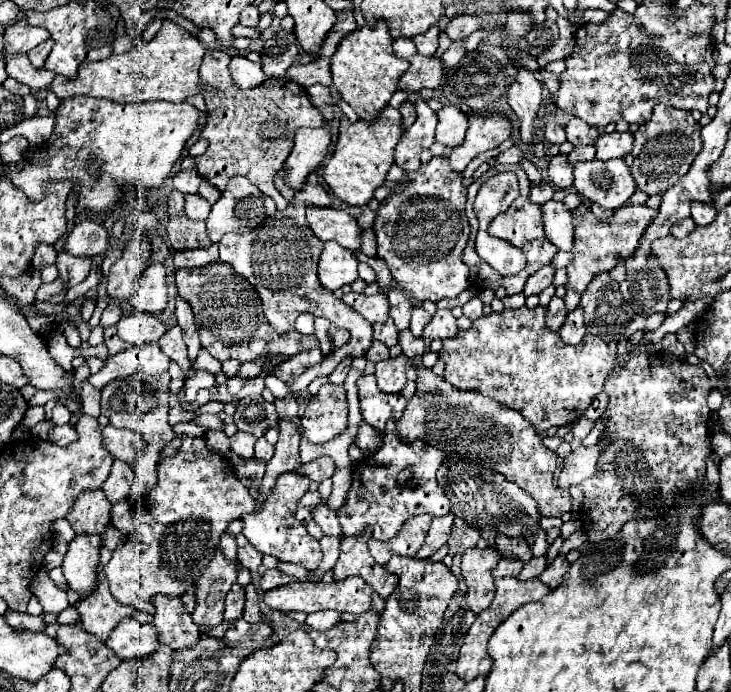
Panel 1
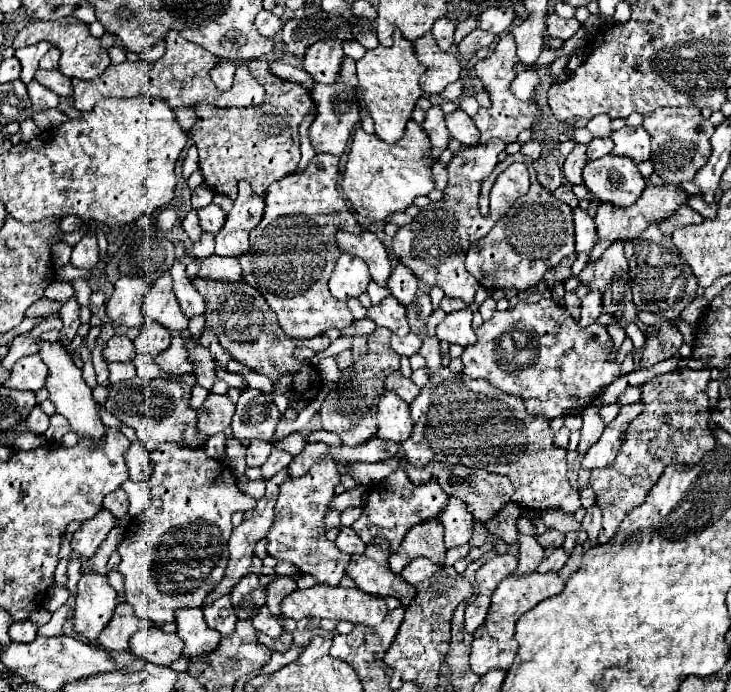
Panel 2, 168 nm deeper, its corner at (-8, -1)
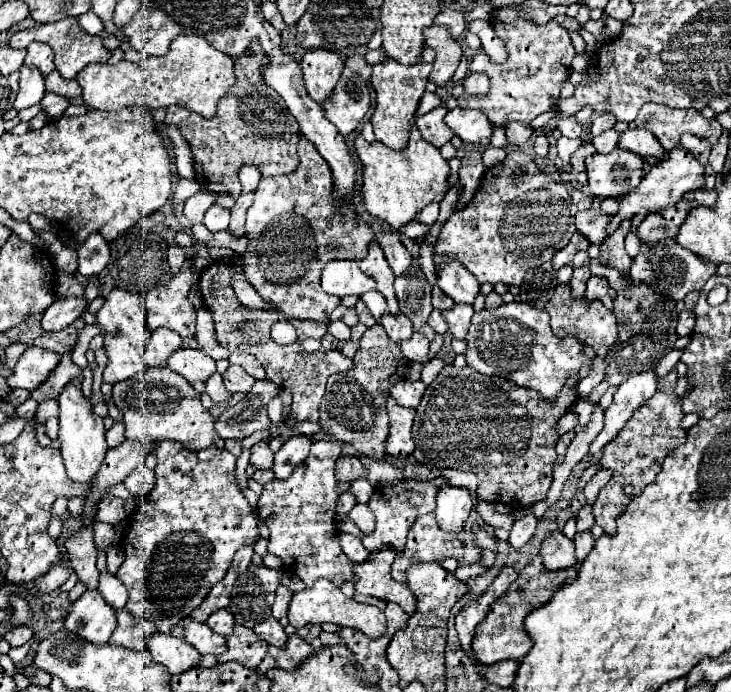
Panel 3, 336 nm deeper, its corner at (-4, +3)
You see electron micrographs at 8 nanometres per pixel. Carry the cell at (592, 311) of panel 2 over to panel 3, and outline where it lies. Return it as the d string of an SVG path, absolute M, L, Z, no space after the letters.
M590 277L586 287L586 301L602 299L608 293L608 281L604 277Z

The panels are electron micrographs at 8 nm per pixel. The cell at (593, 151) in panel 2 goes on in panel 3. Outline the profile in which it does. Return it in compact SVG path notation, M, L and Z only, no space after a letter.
M614 129L604 131L602 135L598 135L598 137L592 139L592 145L596 147L598 153L610 153L610 151L616 149L616 145L618 145L618 135L620 135L620 133L614 131Z

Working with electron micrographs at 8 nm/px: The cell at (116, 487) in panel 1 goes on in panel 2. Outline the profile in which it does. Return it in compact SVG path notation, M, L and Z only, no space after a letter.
M116 489L108 497L104 497L102 507L106 511L110 511L116 521L120 521L122 517L126 517L128 515L128 497L126 497L124 489Z

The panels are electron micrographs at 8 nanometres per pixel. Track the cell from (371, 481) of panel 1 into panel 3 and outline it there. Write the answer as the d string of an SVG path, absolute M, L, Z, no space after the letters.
M442 477L426 482L405 479L389 485L387 489L385 486L376 488L375 490L378 491L374 490L370 501L368 501L368 507L372 509L374 517L376 517L376 529L370 535L362 537L364 547L368 551L378 551L384 545L390 545L396 551L402 551L404 543L406 543L408 529L412 527L412 523L416 521L416 517L434 511L434 507L436 507L436 493L438 493L446 482L447 480Z

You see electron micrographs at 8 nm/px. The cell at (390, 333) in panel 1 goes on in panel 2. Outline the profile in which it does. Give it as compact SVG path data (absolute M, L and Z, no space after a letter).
M408 333L406 337L396 337L392 335L392 349L398 353L398 355L404 355L404 357L412 357L420 351L422 347L422 339L414 333Z

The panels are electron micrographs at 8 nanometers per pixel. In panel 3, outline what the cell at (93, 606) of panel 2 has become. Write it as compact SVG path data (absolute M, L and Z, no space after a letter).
M98 589L84 591L68 609L66 629L90 643L104 645L116 629L116 613Z

